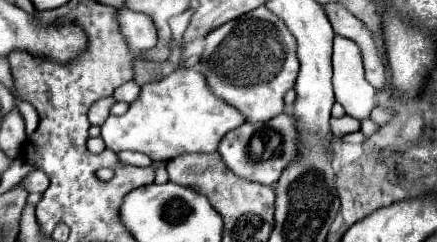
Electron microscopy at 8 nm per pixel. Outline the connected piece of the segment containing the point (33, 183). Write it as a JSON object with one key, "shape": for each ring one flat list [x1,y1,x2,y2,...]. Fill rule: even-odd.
{"shape":[[35,169,21,181,21,187,27,189,27,193,43,193,49,187,49,177,43,171]]}

